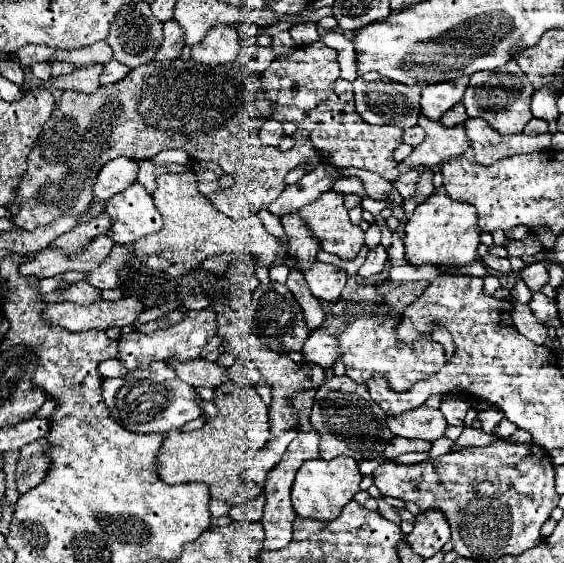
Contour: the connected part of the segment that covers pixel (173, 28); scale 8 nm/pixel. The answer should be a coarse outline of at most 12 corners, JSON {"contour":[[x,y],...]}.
{"contour":[[175,19],[163,23],[155,61],[181,57],[183,27]]}

